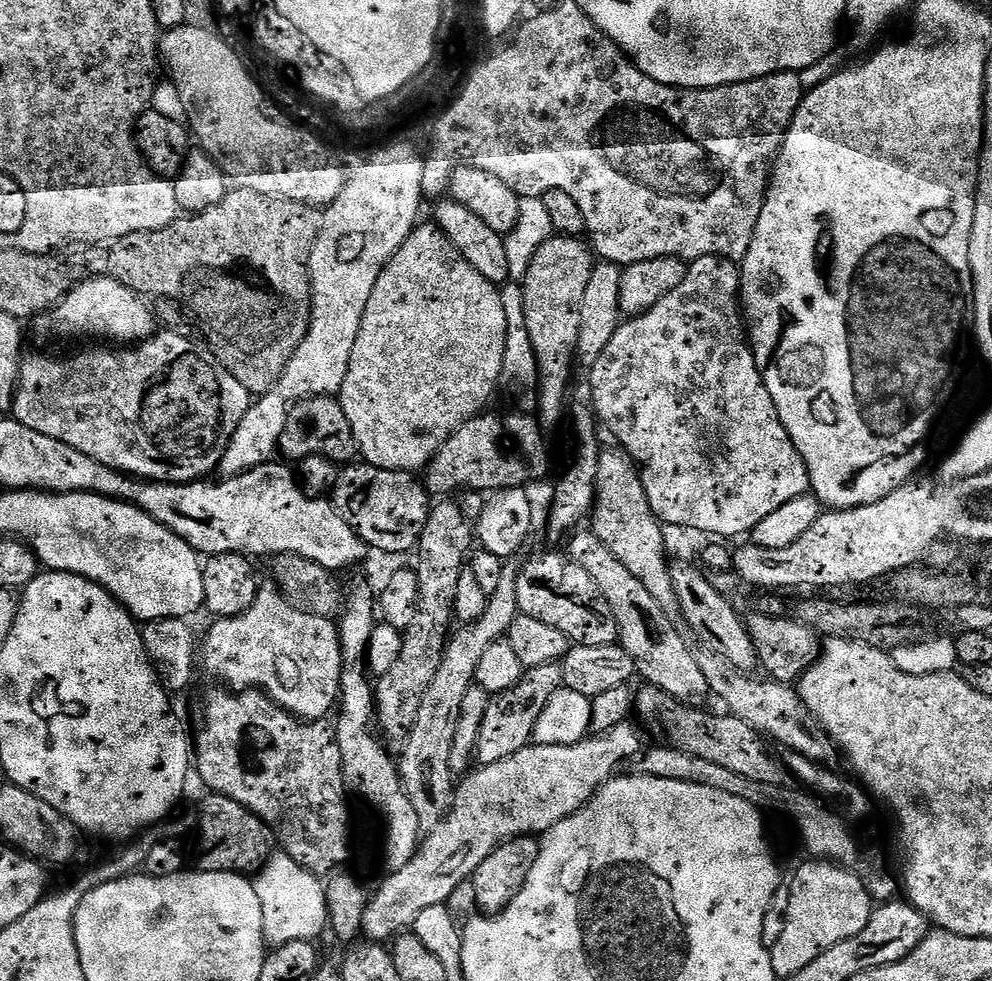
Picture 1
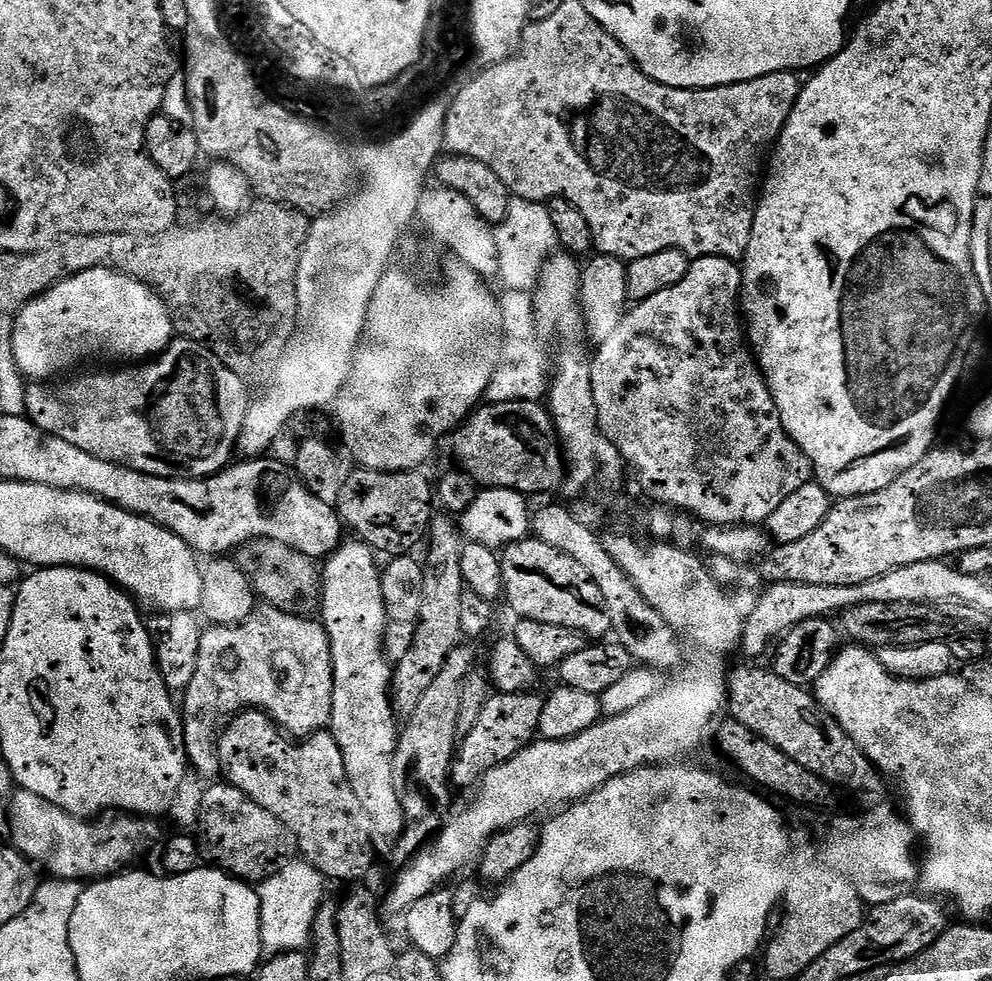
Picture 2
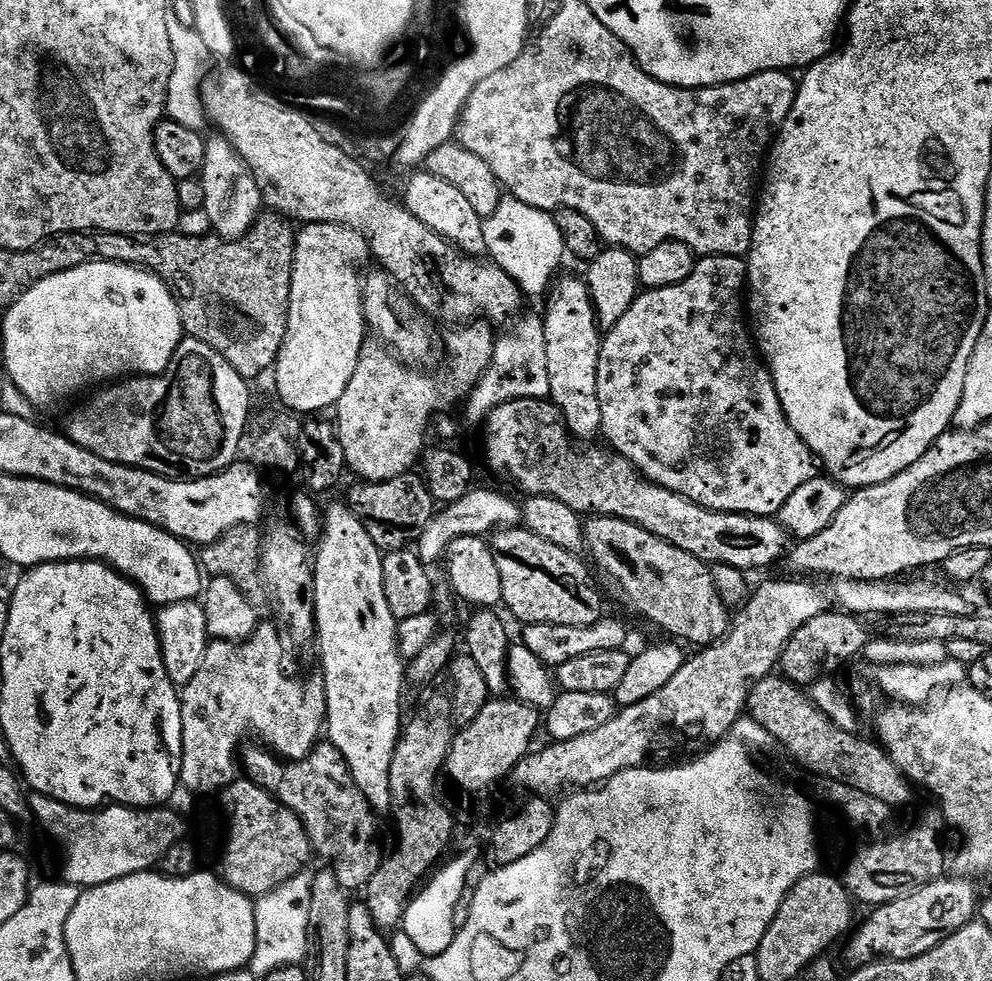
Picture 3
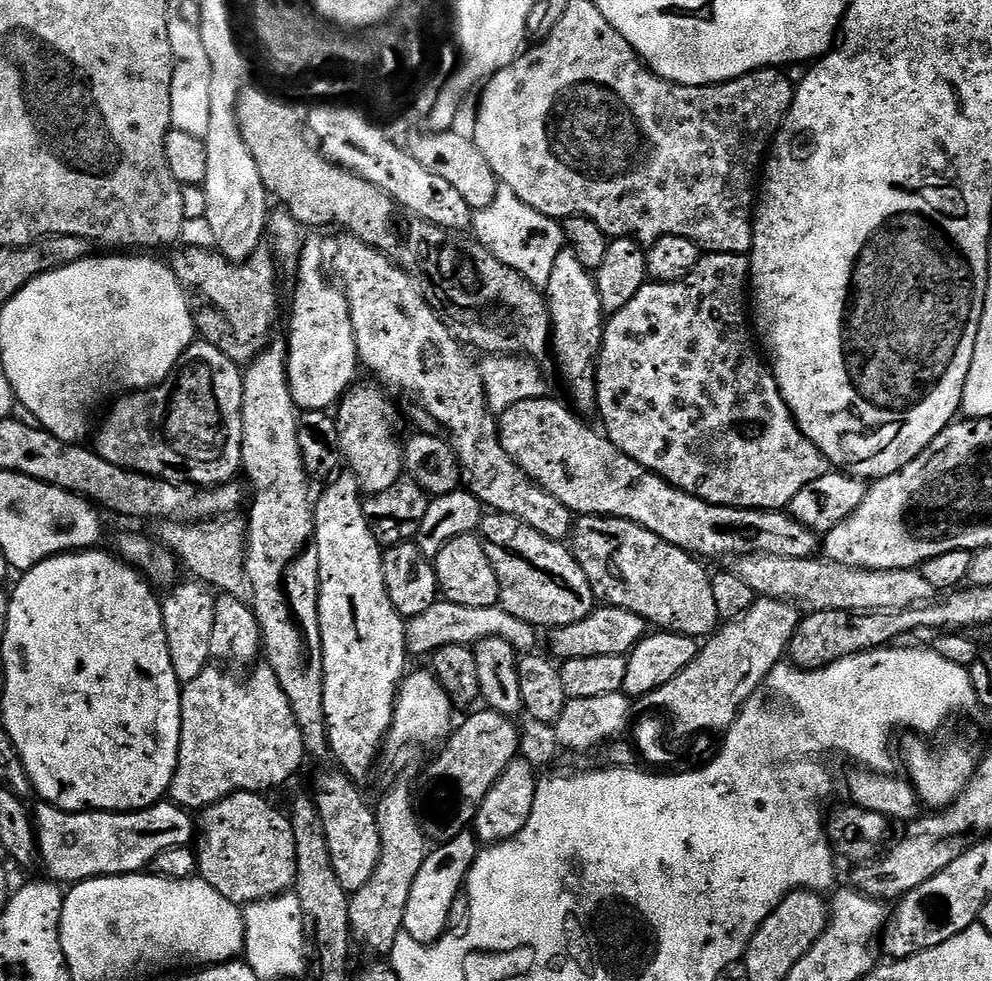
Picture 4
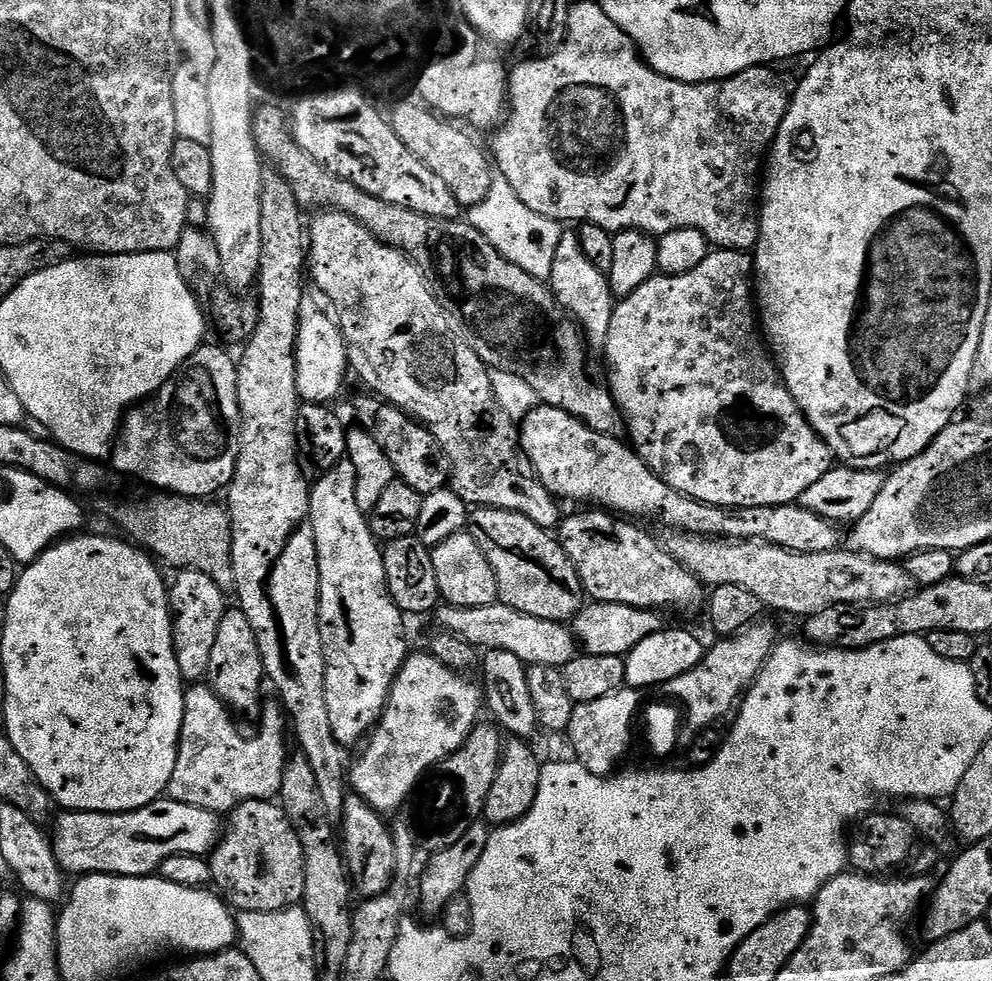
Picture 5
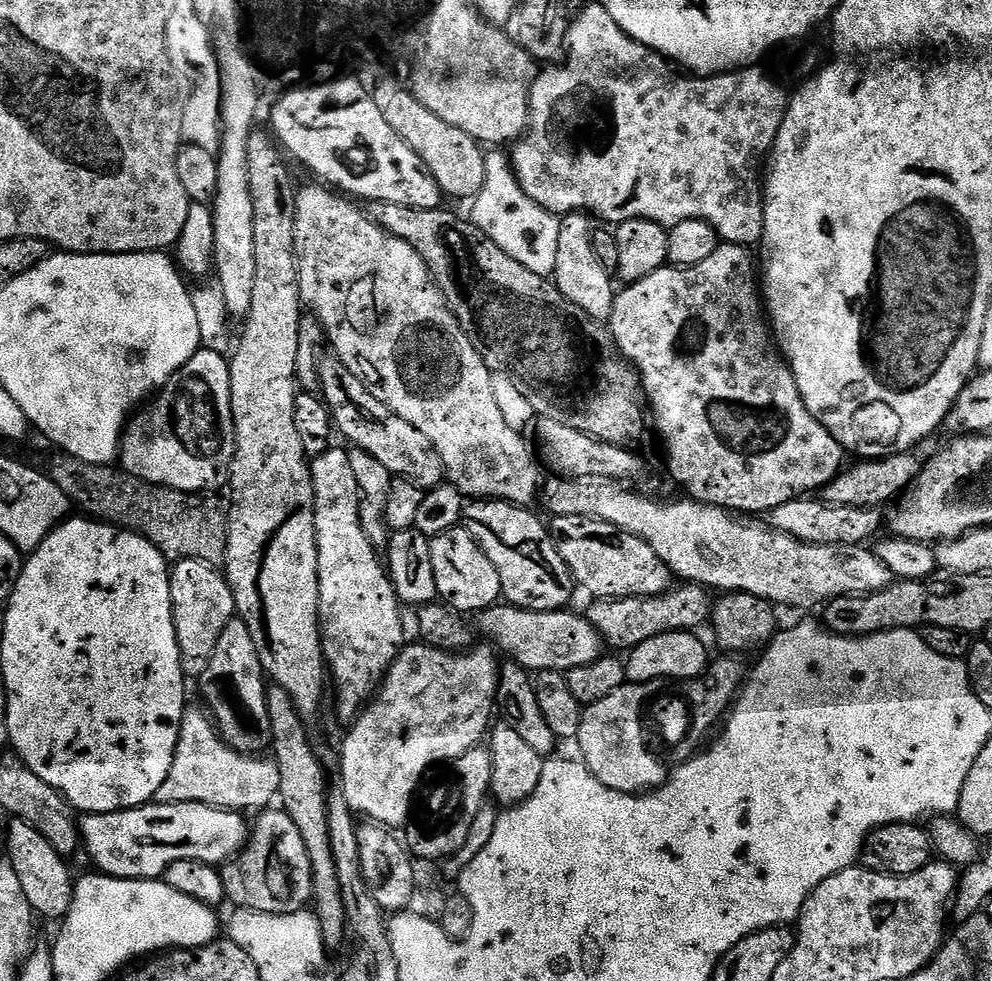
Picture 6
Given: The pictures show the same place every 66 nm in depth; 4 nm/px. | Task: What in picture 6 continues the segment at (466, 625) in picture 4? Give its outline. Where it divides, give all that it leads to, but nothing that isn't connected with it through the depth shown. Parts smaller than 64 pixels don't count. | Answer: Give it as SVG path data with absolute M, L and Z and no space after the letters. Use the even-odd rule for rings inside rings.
M511 606L500 607L486 608L479 613L480 628L493 640L491 643L501 653L504 651L508 655L505 657L528 669L529 673L554 670L566 674L578 666L593 664L602 655L600 635L596 633L596 627L583 615L575 616L572 610L535 612Z

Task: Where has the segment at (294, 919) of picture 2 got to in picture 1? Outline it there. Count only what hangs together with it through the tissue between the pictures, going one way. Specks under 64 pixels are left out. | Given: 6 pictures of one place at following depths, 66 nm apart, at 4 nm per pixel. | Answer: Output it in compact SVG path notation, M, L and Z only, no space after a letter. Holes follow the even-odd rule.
M276 854L259 869L254 883L258 902L262 902L262 926L265 941L269 945L299 940L319 941L319 936L328 928L328 907L324 893L326 884L321 877L294 862L294 858Z

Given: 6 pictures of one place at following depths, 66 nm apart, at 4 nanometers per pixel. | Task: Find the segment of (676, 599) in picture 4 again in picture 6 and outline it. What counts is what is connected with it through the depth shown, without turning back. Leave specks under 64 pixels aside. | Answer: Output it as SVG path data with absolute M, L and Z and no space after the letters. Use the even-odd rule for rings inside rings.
M552 516L550 531L554 546L562 562L566 562L572 579L589 592L589 597L617 600L660 596L673 587L672 571L658 554L654 554L654 546L626 530L618 530L618 526L610 526L610 522L581 516Z

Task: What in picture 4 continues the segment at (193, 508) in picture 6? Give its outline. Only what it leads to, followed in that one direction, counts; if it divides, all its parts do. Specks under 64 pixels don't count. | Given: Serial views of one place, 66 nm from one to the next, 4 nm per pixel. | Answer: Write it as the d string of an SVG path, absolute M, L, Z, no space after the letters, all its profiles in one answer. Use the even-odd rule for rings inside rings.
M243 515L218 516L215 520L202 520L195 524L164 522L159 528L159 543L176 557L183 571L185 568L188 574L217 593L251 601L252 587L244 565L244 555L248 549L248 525Z

